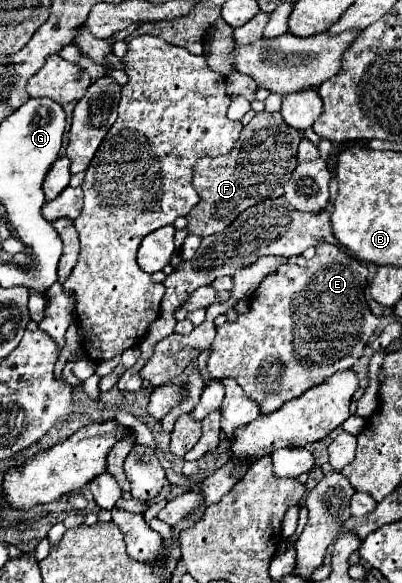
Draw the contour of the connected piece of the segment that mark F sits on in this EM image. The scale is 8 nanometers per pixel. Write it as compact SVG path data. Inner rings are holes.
M257 112L253 120L243 126L237 144L219 158L201 158L193 170L193 186L199 194L199 204L187 214L189 234L209 236L225 230L243 210L267 200L283 196L283 186L297 166L297 146L301 134L287 126L279 114Z

